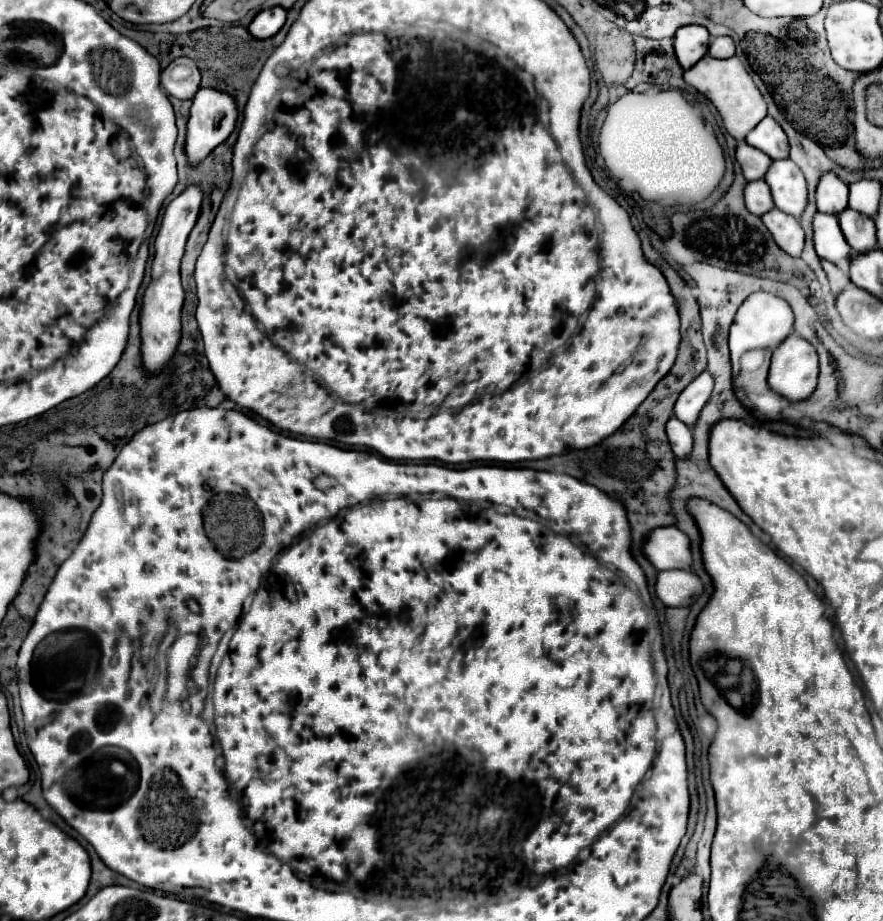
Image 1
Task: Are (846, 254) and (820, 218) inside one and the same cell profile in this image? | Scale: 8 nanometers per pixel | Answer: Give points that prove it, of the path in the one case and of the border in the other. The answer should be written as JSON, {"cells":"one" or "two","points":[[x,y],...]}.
{"cells":"one","points":[[828,238]]}

